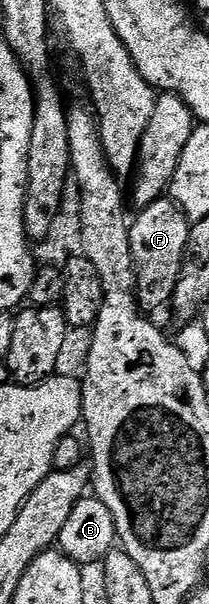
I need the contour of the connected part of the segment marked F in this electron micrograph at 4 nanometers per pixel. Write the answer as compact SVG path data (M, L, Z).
M171 198L153 202L138 215L131 224L131 253L135 259L137 299L144 309L150 310L172 303L192 225Z

